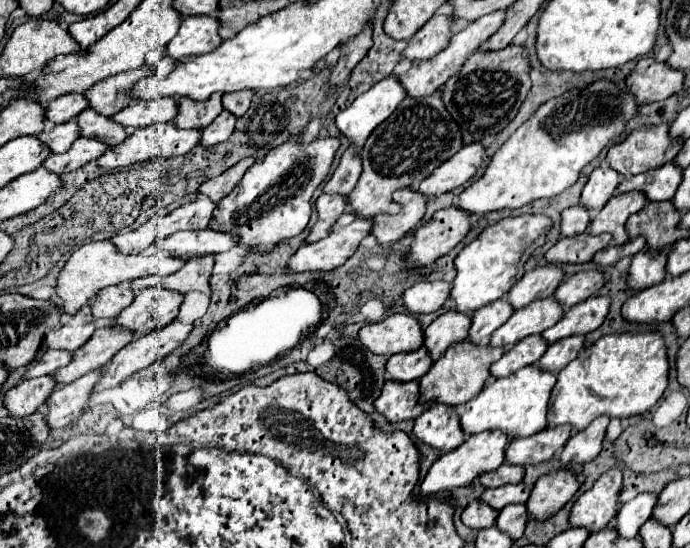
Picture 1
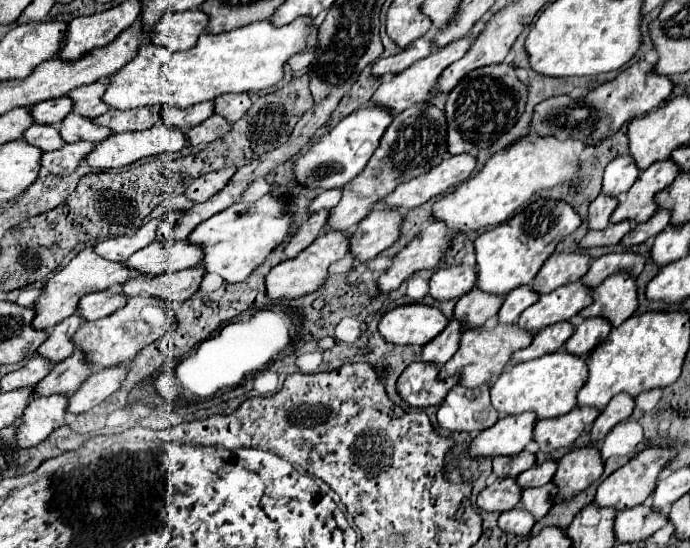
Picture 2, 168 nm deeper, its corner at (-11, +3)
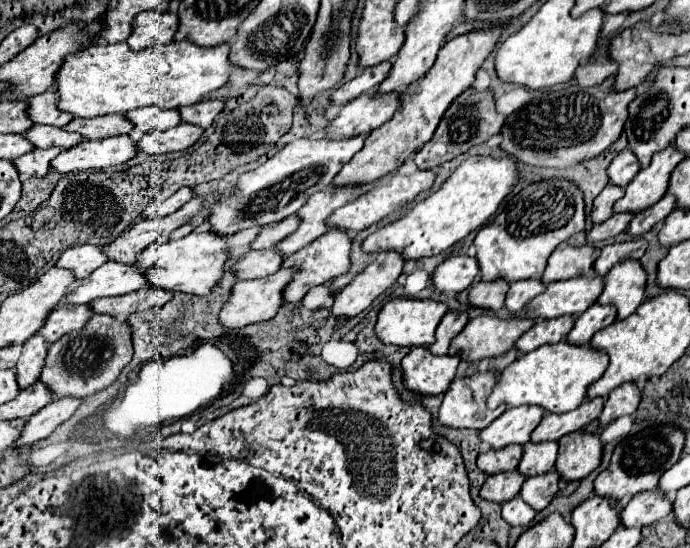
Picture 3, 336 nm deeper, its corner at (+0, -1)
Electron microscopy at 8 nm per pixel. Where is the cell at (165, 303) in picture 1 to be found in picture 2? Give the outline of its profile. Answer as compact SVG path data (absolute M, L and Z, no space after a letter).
M135 296L135 298L129 298L127 304L121 310L113 312L111 316L85 324L75 334L73 342L83 352L87 352L89 360L97 364L97 368L107 368L107 366L115 366L115 364L131 360L147 344L155 342L157 338L165 336L171 330L173 330L173 318L169 314L165 300L155 300L153 296Z

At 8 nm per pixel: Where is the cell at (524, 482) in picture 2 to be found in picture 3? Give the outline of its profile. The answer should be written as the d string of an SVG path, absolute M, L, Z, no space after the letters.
M554 440L540 442L540 444L528 442L528 444L524 444L524 454L518 464L518 470L528 478L546 474L554 468L556 456L558 456L558 442L554 442Z

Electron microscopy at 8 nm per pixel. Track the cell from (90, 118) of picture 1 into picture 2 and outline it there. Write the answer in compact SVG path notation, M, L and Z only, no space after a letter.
M73 112L67 116L67 120L63 120L59 124L59 132L65 142L87 140L87 142L95 142L95 144L107 140L107 136L113 134L109 128L95 126L95 122L87 120L87 116L75 116Z

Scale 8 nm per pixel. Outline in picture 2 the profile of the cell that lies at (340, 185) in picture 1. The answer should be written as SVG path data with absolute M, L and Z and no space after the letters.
M333 188L327 192L319 192L317 198L311 202L311 212L319 212L323 208L333 208L341 200L341 188Z

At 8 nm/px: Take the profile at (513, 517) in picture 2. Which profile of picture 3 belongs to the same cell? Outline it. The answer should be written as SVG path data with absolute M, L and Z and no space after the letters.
M514 496L514 500L508 500L502 506L502 518L510 526L528 526L534 516L536 516L534 508L530 508L520 496Z

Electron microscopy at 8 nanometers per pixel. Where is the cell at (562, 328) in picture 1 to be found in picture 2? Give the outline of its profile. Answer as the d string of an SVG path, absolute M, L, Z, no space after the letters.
M625 272L609 276L593 290L593 302L579 312L581 318L605 318L611 326L621 326L637 310L635 278Z

